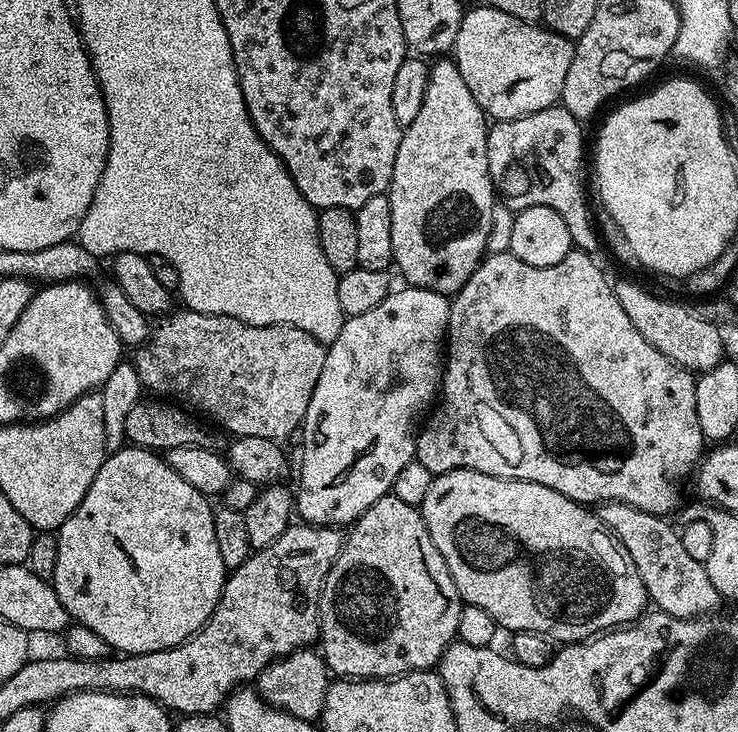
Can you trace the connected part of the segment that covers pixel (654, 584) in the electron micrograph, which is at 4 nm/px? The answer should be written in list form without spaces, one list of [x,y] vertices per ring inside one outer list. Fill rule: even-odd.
[[[622,502],[599,505],[598,515],[608,531],[626,546],[626,554],[630,554],[634,566],[638,566],[638,578],[642,578],[642,586],[646,586],[649,601],[659,611],[674,618],[694,620],[719,609],[716,607],[722,604],[722,598],[718,590],[714,590],[710,574],[706,574],[703,564],[690,558],[682,547],[679,531],[675,527],[672,529],[665,517],[646,514],[646,510]]]

